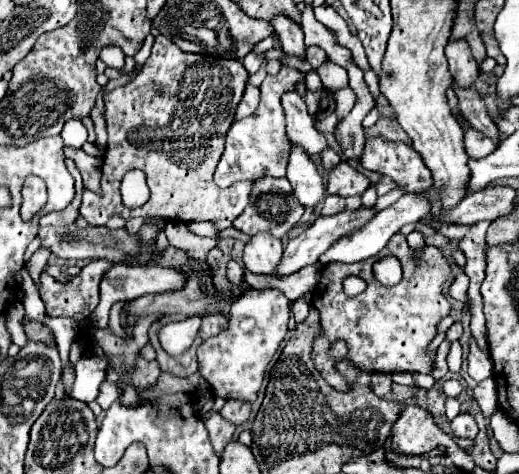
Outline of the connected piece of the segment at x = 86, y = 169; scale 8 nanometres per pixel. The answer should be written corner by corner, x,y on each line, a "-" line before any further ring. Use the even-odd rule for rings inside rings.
65,148
67,158
75,160
81,176
83,176
83,184
89,190
99,190
99,180
101,180
101,158
89,156
83,150
75,150
75,148

